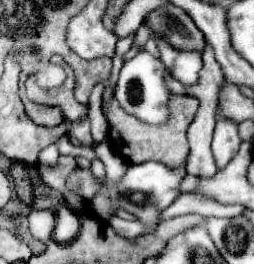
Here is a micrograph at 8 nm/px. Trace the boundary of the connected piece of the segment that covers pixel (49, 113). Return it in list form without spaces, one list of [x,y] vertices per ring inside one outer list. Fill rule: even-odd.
[[[24,78],[20,80],[20,90],[22,90],[22,102],[26,106],[26,114],[36,122],[36,124],[42,124],[42,126],[58,126],[62,122],[62,114],[60,114],[60,108],[54,106],[40,106],[40,104],[34,104],[26,98],[24,94]]]

